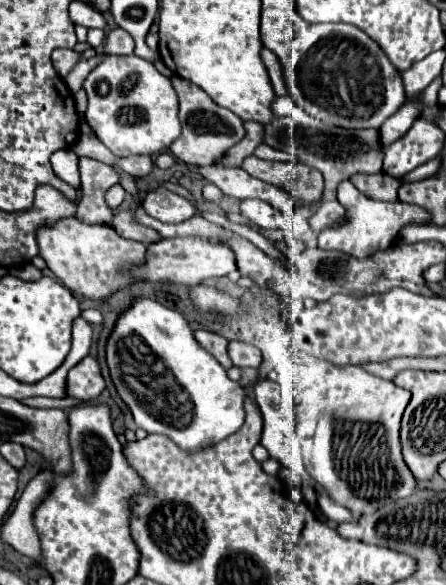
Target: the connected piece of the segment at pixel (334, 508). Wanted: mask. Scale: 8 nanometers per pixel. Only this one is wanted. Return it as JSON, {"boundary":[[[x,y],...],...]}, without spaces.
{"boundary":[[[317,492],[316,495],[320,509],[329,520],[336,523],[340,523],[342,520],[353,520],[348,509],[334,503],[325,493]]]}

